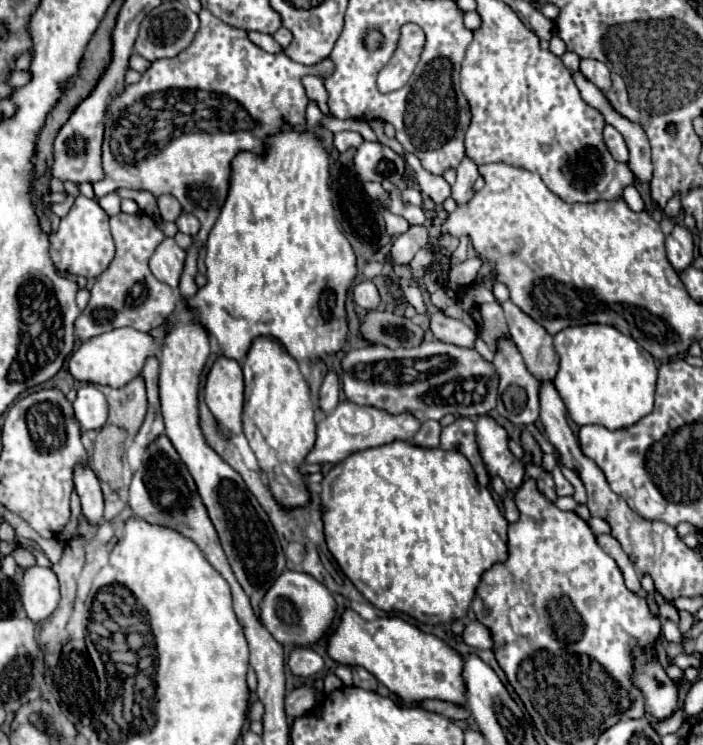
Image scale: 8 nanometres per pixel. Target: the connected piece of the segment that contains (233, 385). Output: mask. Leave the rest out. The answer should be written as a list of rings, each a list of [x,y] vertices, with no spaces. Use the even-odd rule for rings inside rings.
[[[218,357],[218,361],[212,365],[208,373],[204,399],[220,427],[228,429],[230,435],[242,433],[244,381],[242,369],[236,361]]]

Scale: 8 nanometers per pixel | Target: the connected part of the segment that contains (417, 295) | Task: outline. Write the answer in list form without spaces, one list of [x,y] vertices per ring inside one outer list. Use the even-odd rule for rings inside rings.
[[[416,285],[404,287],[404,297],[408,299],[410,305],[416,307],[418,313],[424,313],[424,311],[426,311],[426,305],[424,305],[424,301],[422,301],[422,293],[420,293],[420,289],[418,289]]]

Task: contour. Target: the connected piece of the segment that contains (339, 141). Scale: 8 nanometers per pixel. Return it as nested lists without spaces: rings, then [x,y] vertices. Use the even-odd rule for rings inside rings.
[[[340,131],[340,133],[334,133],[334,147],[338,151],[346,151],[348,147],[358,147],[364,139],[354,133],[354,131]]]

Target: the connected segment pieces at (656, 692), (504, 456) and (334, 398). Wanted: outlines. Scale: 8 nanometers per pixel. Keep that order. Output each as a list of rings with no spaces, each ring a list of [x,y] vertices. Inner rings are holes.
[[[636,649],[636,673],[634,683],[644,691],[646,713],[654,719],[666,719],[678,709],[678,687],[668,679],[666,671],[658,663],[656,649]]]
[[[480,417],[476,421],[476,437],[480,455],[490,475],[504,479],[510,491],[516,491],[524,481],[524,465],[508,449],[508,434],[492,417]]]
[[[328,371],[324,377],[324,383],[320,387],[320,401],[318,407],[322,413],[330,413],[338,405],[338,395],[340,395],[340,381],[334,371]]]

